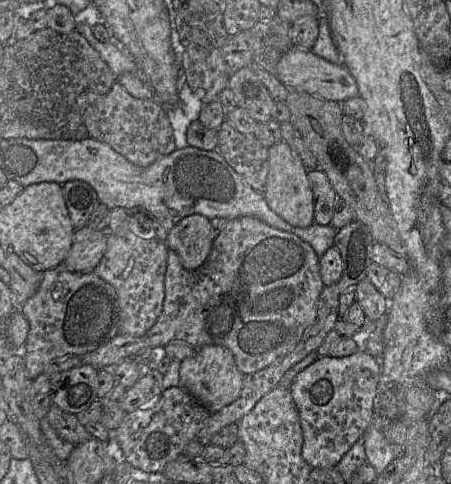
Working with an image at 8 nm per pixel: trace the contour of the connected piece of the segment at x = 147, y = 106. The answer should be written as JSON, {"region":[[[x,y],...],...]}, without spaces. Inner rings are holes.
{"region":[[[119,82],[106,94],[85,91],[76,98],[89,137],[109,144],[131,163],[147,167],[176,150],[173,128],[164,106],[153,99],[133,97]]]}

